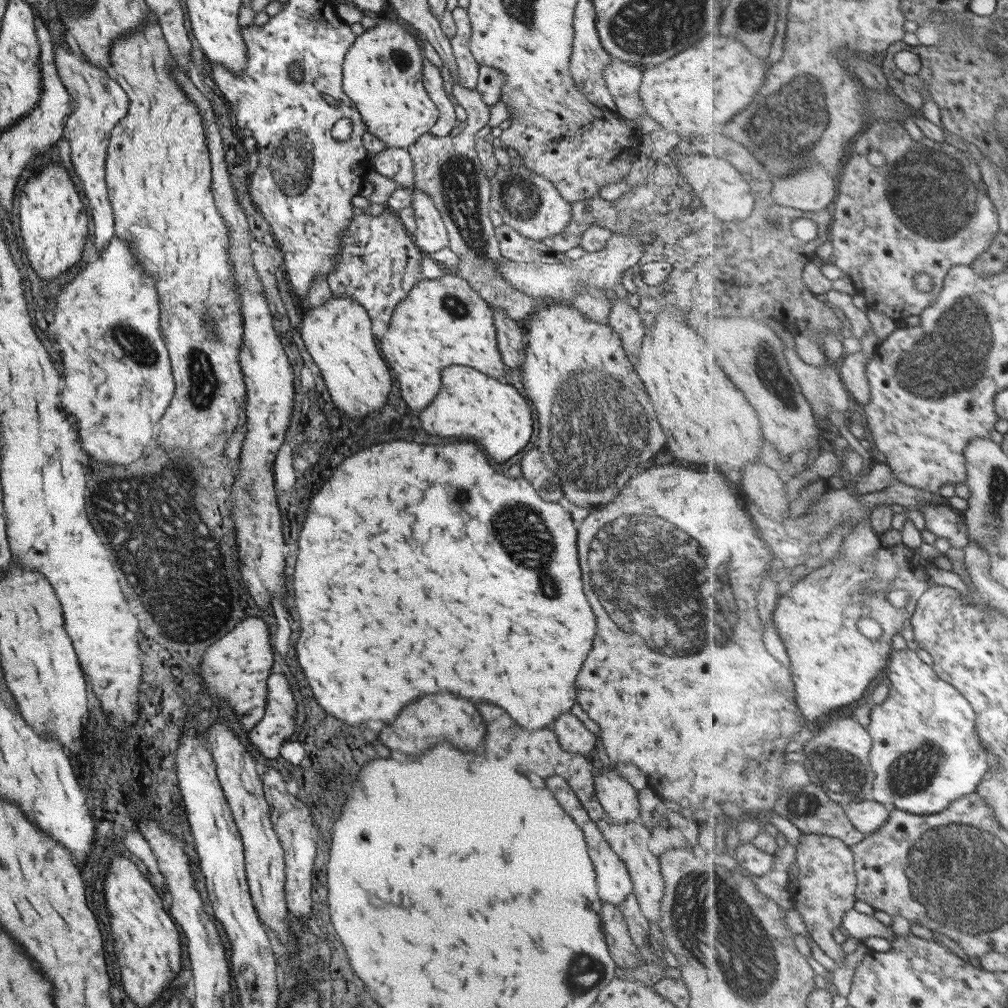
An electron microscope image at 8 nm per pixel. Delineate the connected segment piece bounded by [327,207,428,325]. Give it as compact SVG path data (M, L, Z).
M386 207L379 216L364 212L361 216L354 217L347 228L346 238L341 238L341 253L333 256L333 271L327 276L327 283L334 295L352 297L365 308L371 319L378 318L388 325L396 305L408 296L408 292L417 282L425 278L420 266L425 257L428 254L416 246L414 238L407 233L393 210Z

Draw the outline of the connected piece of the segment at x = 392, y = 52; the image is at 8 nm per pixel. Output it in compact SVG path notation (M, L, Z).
M377 17L376 27L355 38L343 64L343 92L360 112L367 131L388 148L408 148L436 124L439 111L424 89L424 52L403 22Z

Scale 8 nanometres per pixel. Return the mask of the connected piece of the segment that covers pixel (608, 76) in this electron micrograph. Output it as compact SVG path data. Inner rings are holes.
M612 59L609 65L605 66L602 77L604 77L608 93L613 98L625 95L639 98L642 74L643 72L639 66L620 59Z

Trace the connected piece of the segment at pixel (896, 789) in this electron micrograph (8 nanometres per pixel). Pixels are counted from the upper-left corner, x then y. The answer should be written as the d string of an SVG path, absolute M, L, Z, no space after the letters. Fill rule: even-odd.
M907 648L894 652L888 677L892 680L890 698L872 707L871 723L867 728L874 739L868 765L876 774L873 798L891 808L917 815L931 815L949 809L958 798L976 792L990 770L990 756L977 728L978 713L961 690L944 680L934 666L926 664L916 650Z

